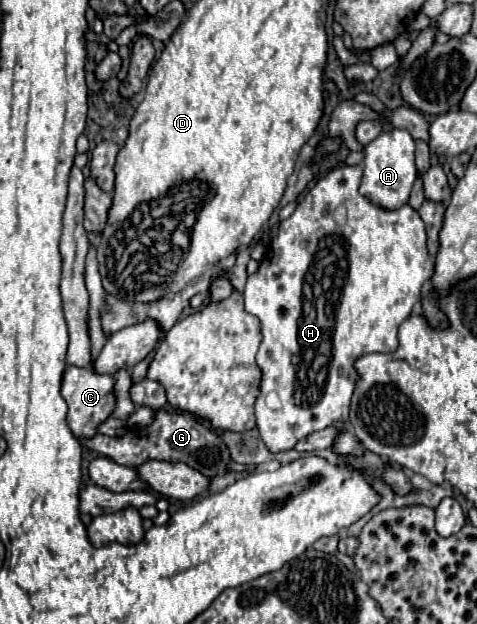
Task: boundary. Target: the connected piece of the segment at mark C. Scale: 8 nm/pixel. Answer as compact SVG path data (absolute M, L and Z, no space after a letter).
M73 365L65 367L65 375L61 381L61 395L69 407L69 415L67 415L69 429L77 439L93 437L97 433L97 425L111 415L115 407L113 385L115 385L115 379L111 375L95 373L91 367L73 367Z

